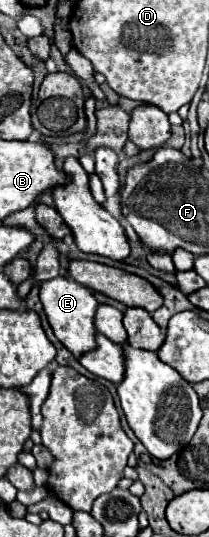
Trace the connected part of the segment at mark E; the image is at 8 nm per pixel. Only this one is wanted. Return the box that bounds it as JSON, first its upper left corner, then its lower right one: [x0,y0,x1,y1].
[40,276,98,358]

